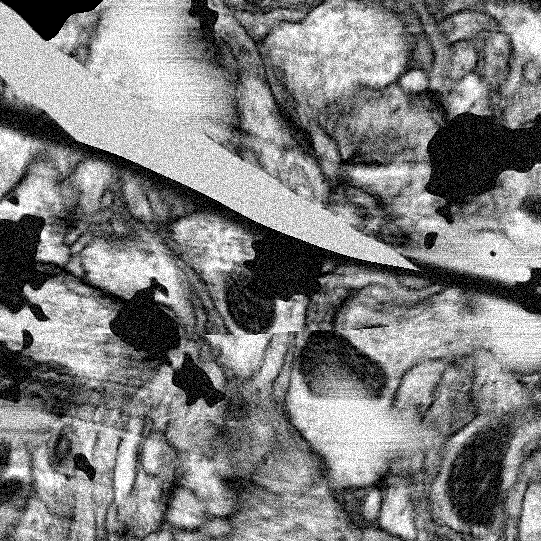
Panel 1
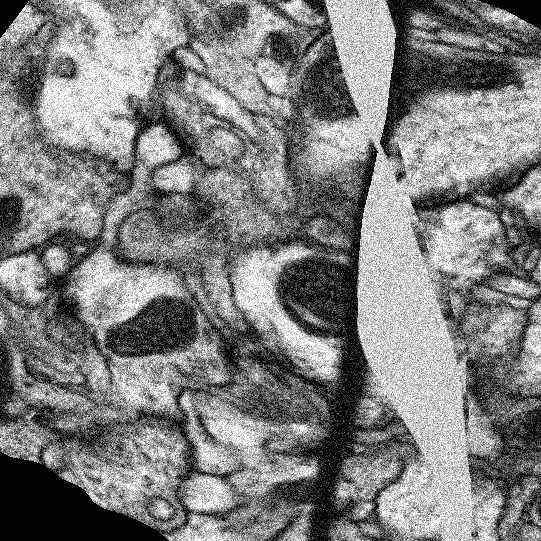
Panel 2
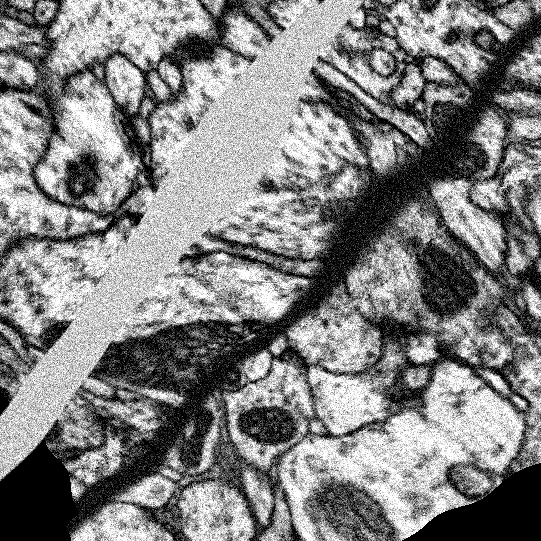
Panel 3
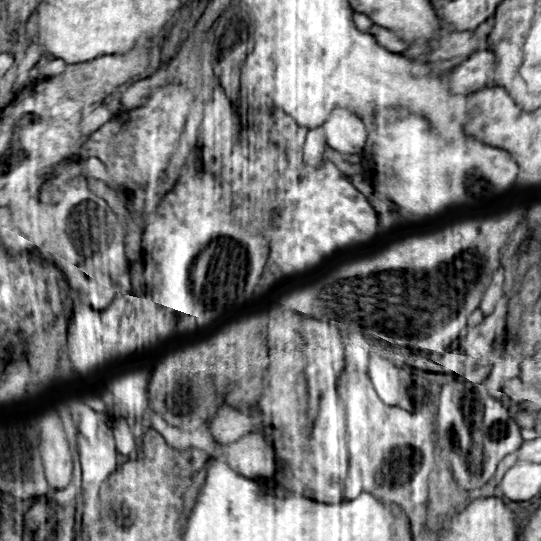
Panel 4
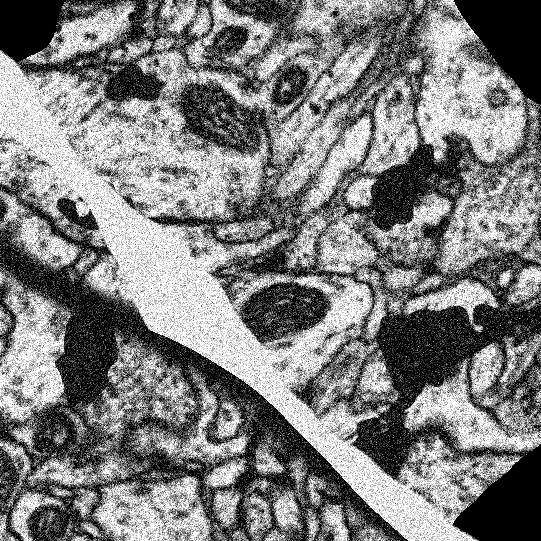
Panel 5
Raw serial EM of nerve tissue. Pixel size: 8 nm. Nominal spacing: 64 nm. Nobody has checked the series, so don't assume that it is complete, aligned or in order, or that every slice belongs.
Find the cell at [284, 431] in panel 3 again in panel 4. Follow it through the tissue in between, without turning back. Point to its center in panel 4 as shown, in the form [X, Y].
[396, 457]

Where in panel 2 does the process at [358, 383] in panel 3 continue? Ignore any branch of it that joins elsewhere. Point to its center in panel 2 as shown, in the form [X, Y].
[201, 90]

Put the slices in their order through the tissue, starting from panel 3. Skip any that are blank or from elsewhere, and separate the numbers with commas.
3, 4, 2, 1, 5

